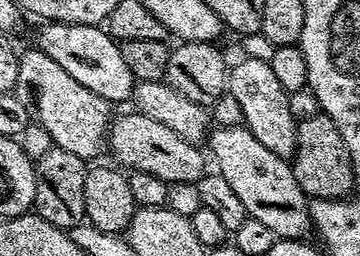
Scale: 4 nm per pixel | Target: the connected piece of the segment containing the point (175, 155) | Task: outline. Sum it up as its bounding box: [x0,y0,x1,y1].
[107,111,206,184]

